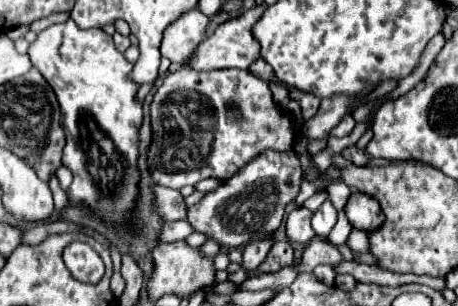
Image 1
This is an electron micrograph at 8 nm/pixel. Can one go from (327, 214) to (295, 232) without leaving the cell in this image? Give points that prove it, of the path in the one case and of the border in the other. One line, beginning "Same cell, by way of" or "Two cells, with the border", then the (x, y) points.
Two cells, with the border (313, 212), (311, 225), (312, 230), (314, 230), (316, 234)

